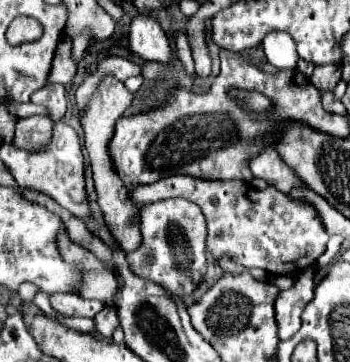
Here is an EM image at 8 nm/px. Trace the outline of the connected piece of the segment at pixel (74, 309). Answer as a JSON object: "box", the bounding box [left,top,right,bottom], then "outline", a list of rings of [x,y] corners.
{"box":[50,294,102,318],"outline":[[[52,294],[50,302],[52,302],[52,308],[64,316],[94,318],[102,310],[100,300],[86,300],[86,298],[80,298],[78,294]]]}

